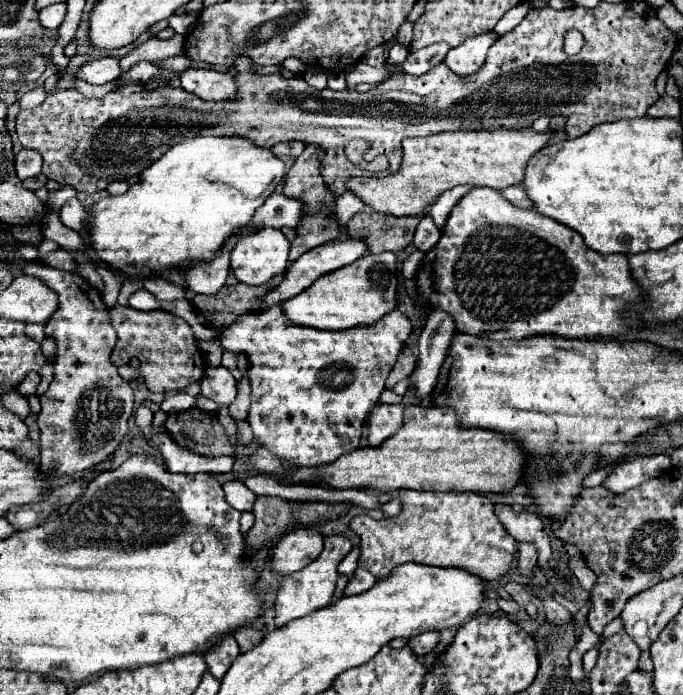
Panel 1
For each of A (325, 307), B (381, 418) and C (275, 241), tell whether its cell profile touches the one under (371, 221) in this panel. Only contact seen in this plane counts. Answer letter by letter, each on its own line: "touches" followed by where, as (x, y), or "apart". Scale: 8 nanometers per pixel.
A: touches (380, 252)
B: apart
C: apart

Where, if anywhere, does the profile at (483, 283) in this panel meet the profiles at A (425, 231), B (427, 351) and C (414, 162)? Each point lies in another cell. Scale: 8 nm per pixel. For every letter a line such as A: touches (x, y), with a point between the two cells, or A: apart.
A: touches (436, 242)
B: touches (448, 313)
C: touches (486, 186)

